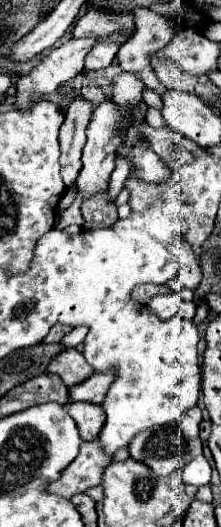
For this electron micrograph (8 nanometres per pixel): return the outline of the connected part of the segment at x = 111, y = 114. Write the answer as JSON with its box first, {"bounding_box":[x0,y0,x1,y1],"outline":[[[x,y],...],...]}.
{"bounding_box":[75,99,130,199],"outline":[[[106,99],[104,103],[100,103],[96,109],[94,109],[94,115],[92,115],[92,121],[90,121],[90,127],[86,129],[86,145],[84,145],[84,151],[82,151],[82,171],[78,175],[78,181],[75,185],[82,191],[84,199],[90,199],[94,197],[96,193],[100,191],[106,191],[108,189],[108,181],[110,181],[110,173],[114,171],[116,167],[116,157],[114,157],[114,147],[118,145],[120,141],[120,129],[130,123],[130,115],[128,115],[128,109],[120,109],[116,103],[112,103],[110,99]]]}

